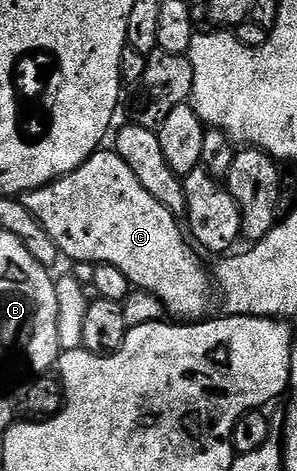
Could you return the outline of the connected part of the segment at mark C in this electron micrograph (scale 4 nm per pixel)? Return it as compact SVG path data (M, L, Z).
M100 150L93 153L86 162L81 166L77 166L77 170L60 176L58 180L53 181L51 184L46 184L40 188L35 188L31 192L23 193L21 199L25 207L33 214L33 218L37 218L37 222L41 222L45 234L49 234L49 238L53 238L53 242L58 246L60 253L66 259L68 256L71 262L78 262L80 264L117 266L117 270L121 270L121 274L125 274L125 278L129 278L131 285L138 289L138 291L147 292L149 295L155 296L165 309L166 315L171 315L168 317L174 318L176 321L198 322L208 315L207 307L211 304L211 292L213 296L213 280L209 272L203 269L202 262L199 261L200 253L189 243L188 237L185 235L184 229L181 227L177 217L169 210L165 210L165 206L161 206L161 202L157 202L157 198L153 198L153 194L149 194L149 190L145 190L145 186L141 186L141 182L137 182L137 174L133 174L133 170L129 170L129 166L113 150L107 150L107 152L106 150Z

